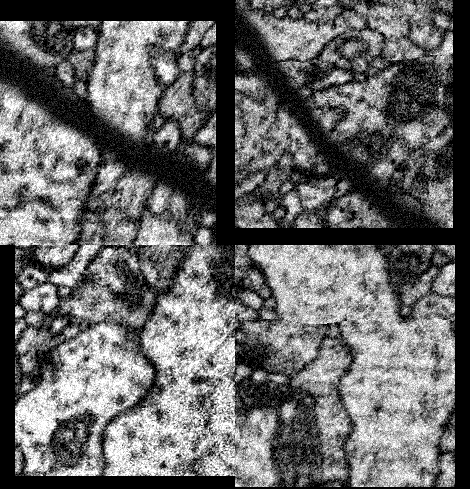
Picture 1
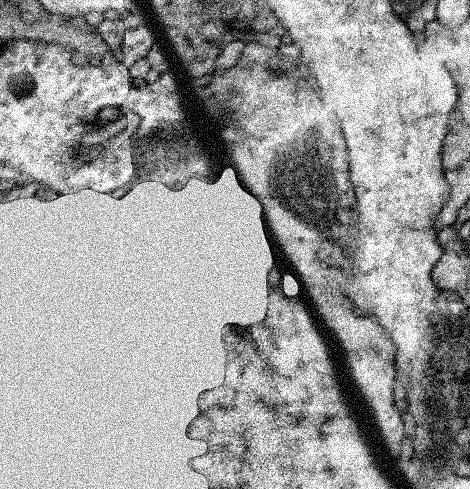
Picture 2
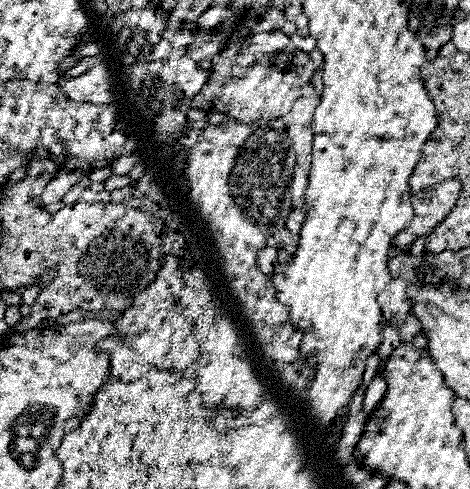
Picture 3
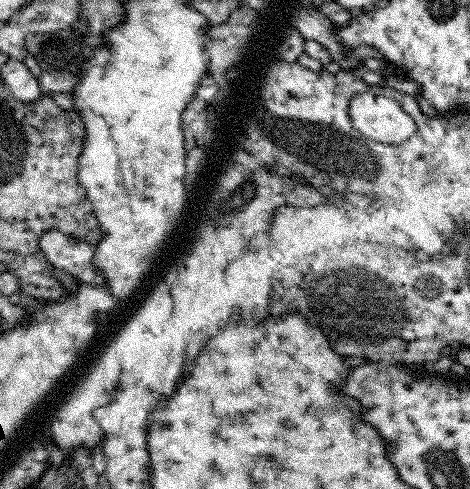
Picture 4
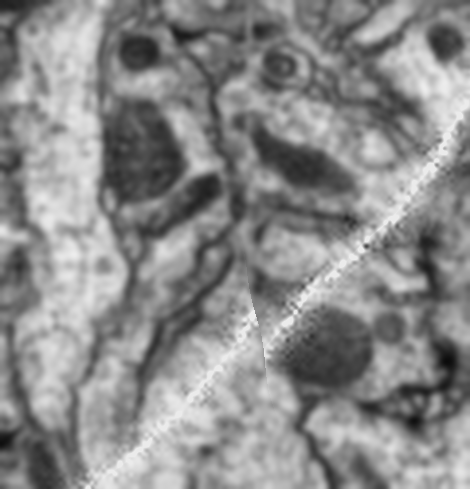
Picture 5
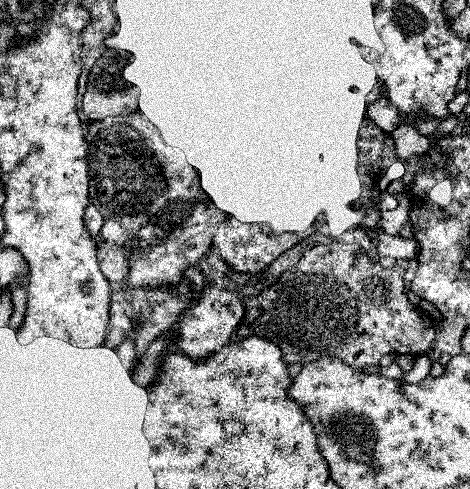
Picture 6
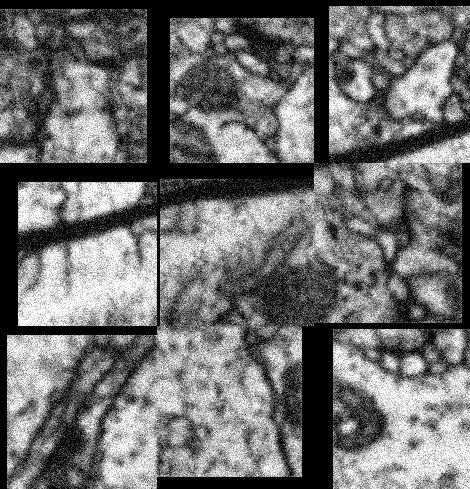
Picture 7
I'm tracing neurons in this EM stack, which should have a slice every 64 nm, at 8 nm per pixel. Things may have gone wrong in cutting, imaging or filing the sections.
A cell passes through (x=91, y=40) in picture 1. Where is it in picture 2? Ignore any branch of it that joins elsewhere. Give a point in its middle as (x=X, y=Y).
(x=345, y=213)

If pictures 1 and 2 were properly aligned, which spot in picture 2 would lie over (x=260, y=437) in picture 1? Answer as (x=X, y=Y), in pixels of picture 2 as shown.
(x=260, y=179)

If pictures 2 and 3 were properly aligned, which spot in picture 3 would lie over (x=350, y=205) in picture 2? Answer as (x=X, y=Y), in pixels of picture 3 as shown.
(x=303, y=217)

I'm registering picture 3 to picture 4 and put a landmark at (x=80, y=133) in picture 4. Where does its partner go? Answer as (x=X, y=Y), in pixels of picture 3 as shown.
(x=423, y=80)

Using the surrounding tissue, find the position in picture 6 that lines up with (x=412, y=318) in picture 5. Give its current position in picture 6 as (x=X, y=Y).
(x=400, y=282)

